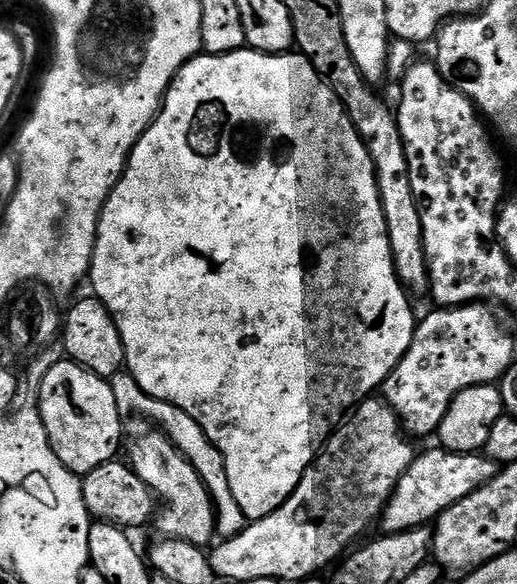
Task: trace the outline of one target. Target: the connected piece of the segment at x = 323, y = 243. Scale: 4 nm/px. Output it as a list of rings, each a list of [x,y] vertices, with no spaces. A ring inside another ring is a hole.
[[[244,47],[235,53],[200,55],[194,57],[189,63],[185,63],[185,67],[181,67],[181,71],[167,89],[167,94],[163,96],[163,107],[156,115],[155,122],[143,132],[141,139],[133,147],[131,158],[127,161],[127,170],[123,172],[123,178],[117,182],[109,199],[103,202],[95,236],[95,250],[91,260],[90,281],[92,287],[95,288],[92,289],[94,296],[99,298],[99,302],[106,307],[109,315],[113,315],[113,323],[117,323],[117,331],[121,335],[121,343],[125,351],[126,372],[133,375],[133,379],[141,387],[141,391],[147,393],[147,396],[161,399],[173,407],[181,407],[181,411],[190,415],[201,427],[201,431],[205,431],[205,435],[211,440],[213,447],[217,447],[217,451],[221,451],[221,459],[225,459],[225,475],[229,475],[229,488],[233,490],[233,499],[237,499],[237,507],[241,507],[241,511],[251,521],[260,521],[263,517],[273,515],[273,511],[280,509],[289,499],[289,495],[293,495],[293,491],[297,491],[304,471],[314,463],[317,456],[315,440],[319,440],[319,443],[326,442],[340,422],[344,420],[348,411],[354,410],[360,403],[368,400],[374,394],[371,393],[374,389],[376,392],[387,382],[387,376],[397,367],[397,363],[401,363],[405,351],[409,351],[417,324],[417,316],[415,317],[414,311],[411,310],[412,298],[403,288],[403,284],[399,282],[399,277],[395,273],[373,159],[369,155],[365,143],[357,135],[353,123],[348,119],[342,103],[335,97],[335,93],[327,86],[326,81],[320,77],[319,72],[298,51],[259,53],[256,49]]]

